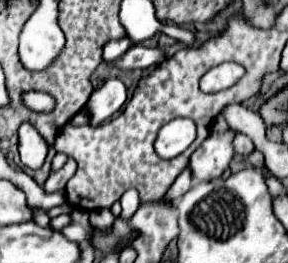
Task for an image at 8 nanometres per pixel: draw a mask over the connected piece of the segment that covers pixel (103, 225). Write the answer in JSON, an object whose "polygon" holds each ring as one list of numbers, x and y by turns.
{"polygon":[[95,209,95,211,91,211,91,225,95,229,99,229,99,231,111,231,113,221,115,221,115,217,111,215,109,209]]}

